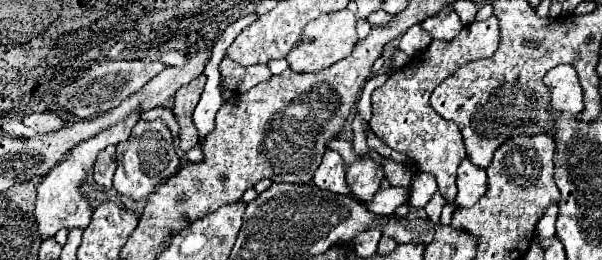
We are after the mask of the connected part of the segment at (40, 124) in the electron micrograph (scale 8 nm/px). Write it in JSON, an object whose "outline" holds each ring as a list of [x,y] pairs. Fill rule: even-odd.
{"outline":[[[42,112],[42,114],[30,114],[24,118],[24,124],[32,130],[36,130],[38,134],[46,134],[46,132],[56,132],[58,128],[66,126],[66,120],[56,114],[56,112]]]}

